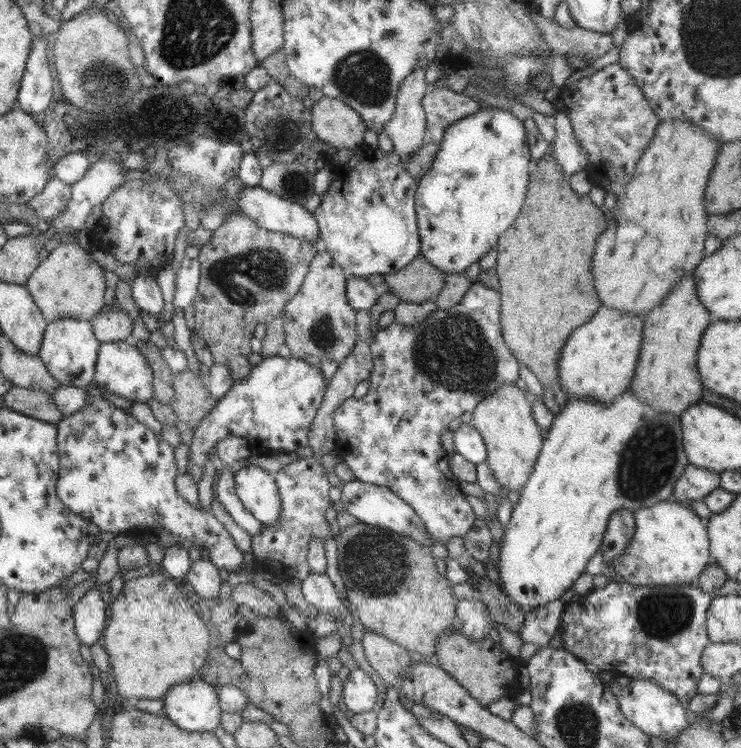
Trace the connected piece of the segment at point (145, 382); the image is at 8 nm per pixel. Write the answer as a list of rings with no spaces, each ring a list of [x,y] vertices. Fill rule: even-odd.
[[[132,340],[101,343],[93,380],[101,388],[133,402],[150,402],[153,398],[153,370]]]

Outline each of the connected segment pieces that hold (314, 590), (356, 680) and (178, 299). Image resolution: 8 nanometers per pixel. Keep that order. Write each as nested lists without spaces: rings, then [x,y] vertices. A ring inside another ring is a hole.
[[[311,572],[310,576],[302,581],[301,591],[308,604],[313,604],[318,610],[322,610],[322,613],[342,623],[344,616],[338,611],[341,600],[326,573]]]
[[[359,668],[350,671],[341,694],[346,708],[352,710],[354,714],[375,710],[377,696],[374,681],[364,670]]]
[[[185,256],[177,270],[173,314],[178,310],[184,312],[187,306],[193,305],[200,280],[200,261]]]

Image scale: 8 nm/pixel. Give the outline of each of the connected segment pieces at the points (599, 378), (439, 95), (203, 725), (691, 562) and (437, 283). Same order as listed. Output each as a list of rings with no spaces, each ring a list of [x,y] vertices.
[[[602,306],[592,322],[578,326],[562,347],[557,371],[559,384],[570,398],[590,398],[611,404],[630,387],[642,342],[643,318],[610,306]]]
[[[430,87],[422,98],[422,107],[427,120],[427,139],[440,144],[445,128],[480,110],[482,101],[448,88]]]
[[[201,677],[171,686],[163,698],[163,714],[176,726],[188,732],[214,732],[220,727],[221,712],[216,686]]]
[[[675,500],[661,501],[649,508],[642,508],[634,514],[636,534],[628,546],[614,562],[614,571],[606,572],[609,581],[623,581],[630,585],[660,586],[660,585],[694,585],[706,566],[712,561],[709,553],[709,537],[707,527],[690,504],[678,503]]]
[[[420,254],[410,264],[389,275],[384,275],[388,291],[399,296],[406,303],[422,304],[435,299],[443,289],[446,273],[432,266]]]

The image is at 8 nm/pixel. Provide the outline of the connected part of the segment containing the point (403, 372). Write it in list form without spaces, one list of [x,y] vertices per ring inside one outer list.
[[[476,280],[472,283],[467,293],[464,293],[461,302],[453,308],[437,309],[424,322],[415,324],[414,326],[403,326],[398,322],[393,322],[385,329],[381,328],[381,326],[378,329],[376,335],[370,340],[373,369],[369,378],[370,386],[366,396],[362,398],[352,396],[342,402],[334,411],[333,423],[338,442],[335,450],[340,458],[350,467],[355,478],[365,483],[389,488],[402,501],[412,506],[416,515],[422,520],[426,532],[430,534],[431,539],[434,542],[446,545],[453,537],[464,538],[468,534],[468,530],[472,528],[474,521],[476,521],[476,516],[474,515],[471,503],[468,502],[468,496],[460,490],[458,477],[451,471],[449,456],[442,448],[440,441],[441,432],[444,428],[448,428],[448,425],[454,418],[462,416],[466,411],[472,412],[483,398],[494,394],[496,390],[502,388],[504,385],[514,385],[519,379],[518,360],[512,356],[512,352],[504,344],[502,330],[500,330],[500,290],[488,289],[488,286],[484,286],[479,280]]]

